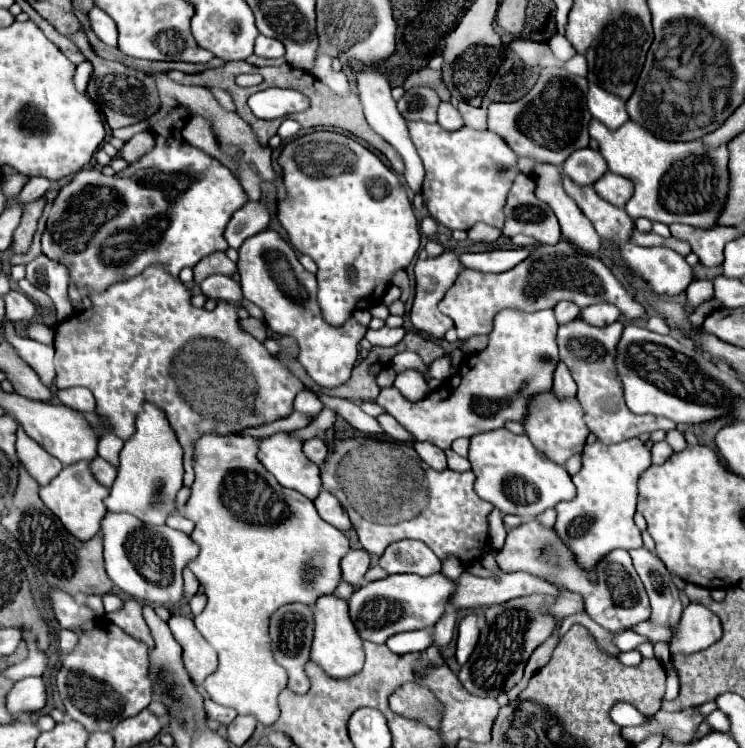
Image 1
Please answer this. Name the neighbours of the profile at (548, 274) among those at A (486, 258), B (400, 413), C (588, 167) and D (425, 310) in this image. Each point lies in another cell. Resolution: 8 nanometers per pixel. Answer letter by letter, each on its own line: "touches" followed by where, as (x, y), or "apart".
A: touches (498, 272)
B: touches (518, 310)
C: apart
D: touches (443, 297)

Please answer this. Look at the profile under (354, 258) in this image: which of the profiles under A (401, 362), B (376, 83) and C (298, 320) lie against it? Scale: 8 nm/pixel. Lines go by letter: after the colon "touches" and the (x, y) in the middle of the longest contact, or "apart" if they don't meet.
A: apart
B: touches (404, 183)
C: touches (321, 310)

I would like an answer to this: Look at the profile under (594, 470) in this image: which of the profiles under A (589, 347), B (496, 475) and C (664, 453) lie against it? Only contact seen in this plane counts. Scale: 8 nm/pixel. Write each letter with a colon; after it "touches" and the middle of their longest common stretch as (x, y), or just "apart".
A: touches (617, 442)
B: touches (572, 497)
C: touches (651, 456)

